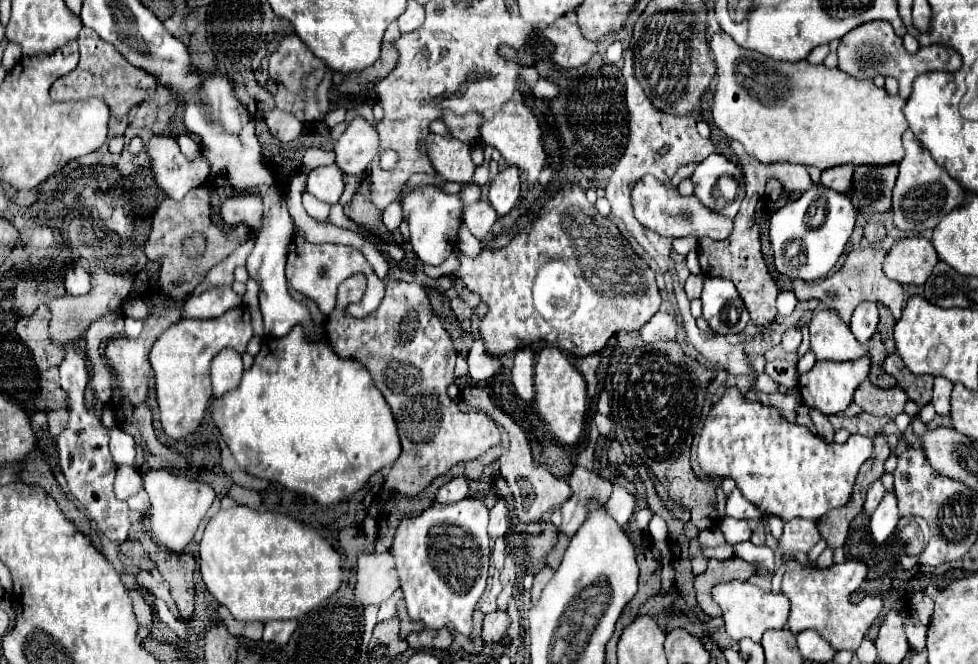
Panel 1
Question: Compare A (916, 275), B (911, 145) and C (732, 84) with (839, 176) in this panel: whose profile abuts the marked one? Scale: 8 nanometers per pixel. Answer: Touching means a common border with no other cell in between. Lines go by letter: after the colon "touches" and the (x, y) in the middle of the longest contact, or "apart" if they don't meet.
A: apart
B: apart
C: touches (839, 165)

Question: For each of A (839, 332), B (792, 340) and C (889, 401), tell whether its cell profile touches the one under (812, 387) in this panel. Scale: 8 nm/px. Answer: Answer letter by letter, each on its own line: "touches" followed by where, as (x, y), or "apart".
A: touches (842, 361)
B: apart
C: touches (856, 389)

